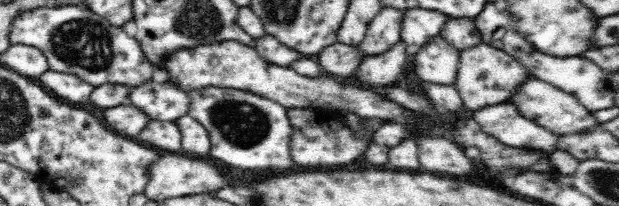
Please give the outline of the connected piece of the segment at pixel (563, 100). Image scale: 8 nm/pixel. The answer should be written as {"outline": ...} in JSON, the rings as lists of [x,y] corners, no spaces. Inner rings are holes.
{"outline":[[[528,78],[514,91],[514,95],[507,101],[512,102],[520,115],[534,120],[536,124],[560,135],[572,135],[572,133],[580,133],[580,131],[588,131],[592,127],[596,127],[596,119],[592,116],[592,112],[588,111],[573,95],[566,93],[546,83],[538,78]]]}

